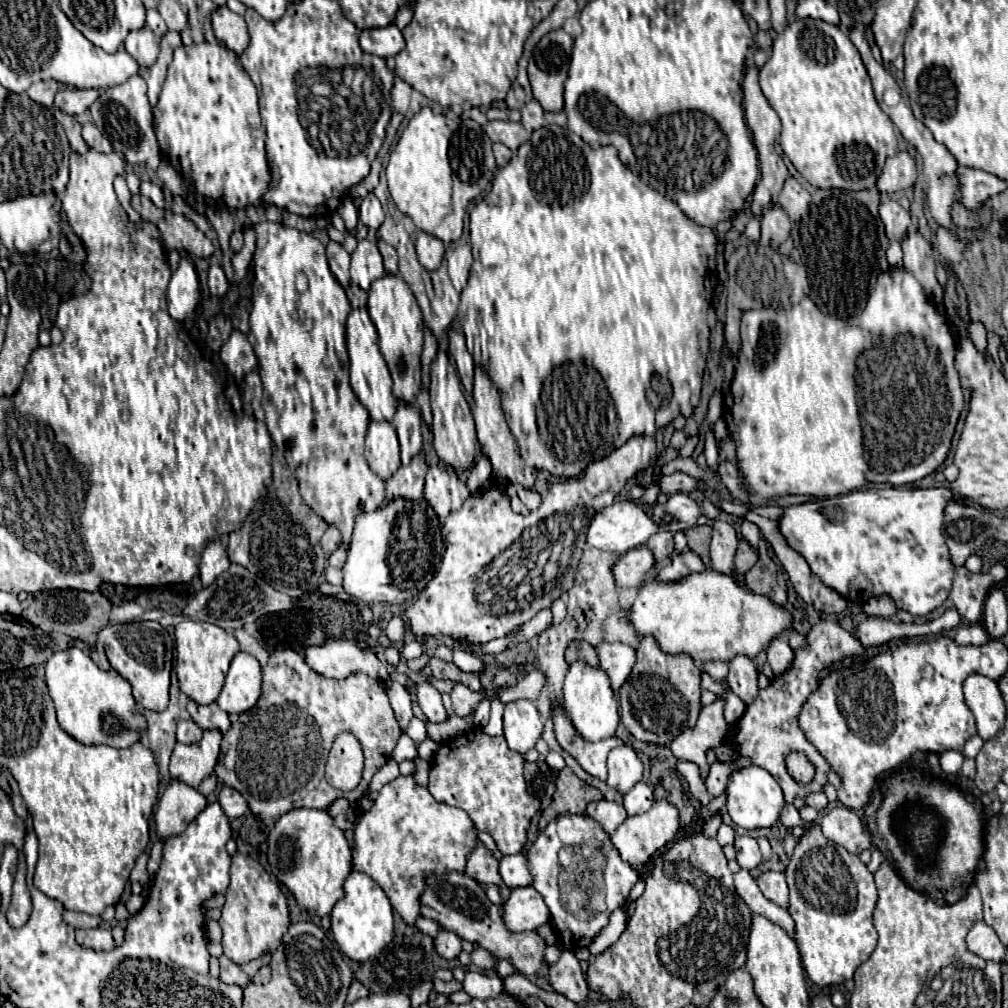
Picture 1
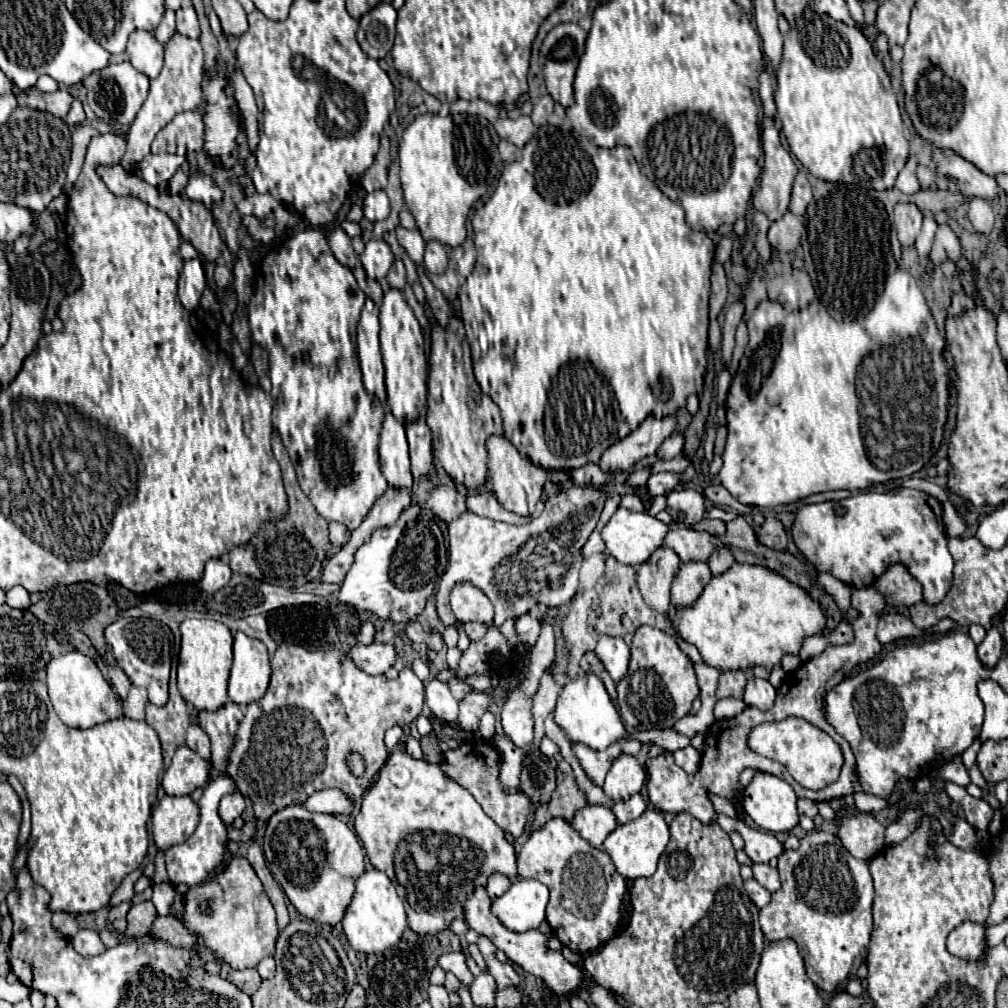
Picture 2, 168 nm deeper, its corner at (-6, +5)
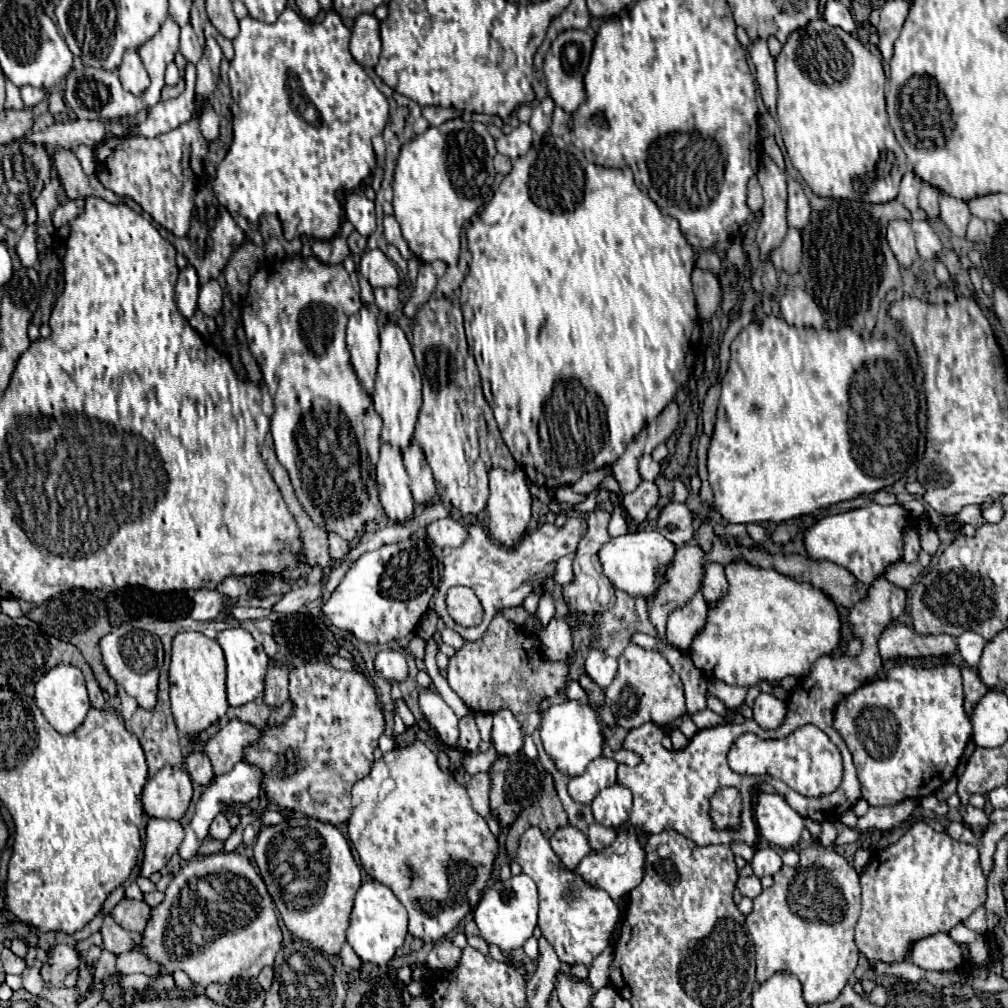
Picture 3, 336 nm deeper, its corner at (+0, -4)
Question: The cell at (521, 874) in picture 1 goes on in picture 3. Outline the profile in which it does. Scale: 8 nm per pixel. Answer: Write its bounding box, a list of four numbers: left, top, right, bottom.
[348,742,498,942]

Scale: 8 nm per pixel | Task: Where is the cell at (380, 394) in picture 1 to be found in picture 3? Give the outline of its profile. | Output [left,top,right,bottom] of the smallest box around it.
[346,306,378,394]

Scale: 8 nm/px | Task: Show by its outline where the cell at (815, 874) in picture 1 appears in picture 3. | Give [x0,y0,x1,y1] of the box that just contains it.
[746,846,858,1006]

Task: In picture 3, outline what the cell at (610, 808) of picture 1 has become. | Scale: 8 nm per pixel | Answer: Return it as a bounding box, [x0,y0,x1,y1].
[550,826,590,870]

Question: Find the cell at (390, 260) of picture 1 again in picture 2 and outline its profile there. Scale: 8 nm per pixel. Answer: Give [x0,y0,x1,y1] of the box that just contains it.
[386,257,406,289]

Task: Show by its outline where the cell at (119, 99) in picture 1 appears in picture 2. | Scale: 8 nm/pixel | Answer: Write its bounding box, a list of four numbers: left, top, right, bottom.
[84,63,148,133]

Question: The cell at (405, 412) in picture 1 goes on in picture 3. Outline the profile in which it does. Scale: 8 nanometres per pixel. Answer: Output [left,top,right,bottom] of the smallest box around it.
[404,442,436,506]

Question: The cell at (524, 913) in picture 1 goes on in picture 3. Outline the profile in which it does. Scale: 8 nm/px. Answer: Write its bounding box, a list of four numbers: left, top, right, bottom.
[474,874,538,952]

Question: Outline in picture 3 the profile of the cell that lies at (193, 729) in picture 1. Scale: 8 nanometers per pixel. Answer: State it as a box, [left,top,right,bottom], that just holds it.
[186,752,214,786]

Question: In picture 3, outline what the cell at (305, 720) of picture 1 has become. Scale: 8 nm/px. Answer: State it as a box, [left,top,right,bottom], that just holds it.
[244,662,384,824]

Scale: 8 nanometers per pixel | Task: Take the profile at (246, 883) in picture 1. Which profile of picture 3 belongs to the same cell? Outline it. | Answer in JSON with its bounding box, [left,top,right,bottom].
[136,852,282,988]

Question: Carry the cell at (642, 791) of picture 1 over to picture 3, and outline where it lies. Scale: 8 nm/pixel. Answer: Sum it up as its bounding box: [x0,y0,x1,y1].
[586,824,616,852]

